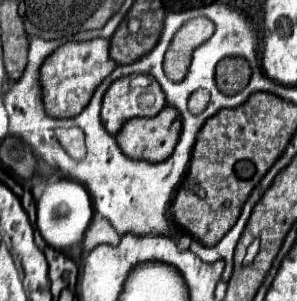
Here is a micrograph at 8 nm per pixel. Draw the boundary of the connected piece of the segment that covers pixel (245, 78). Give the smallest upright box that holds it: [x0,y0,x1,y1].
[216,57,252,95]

